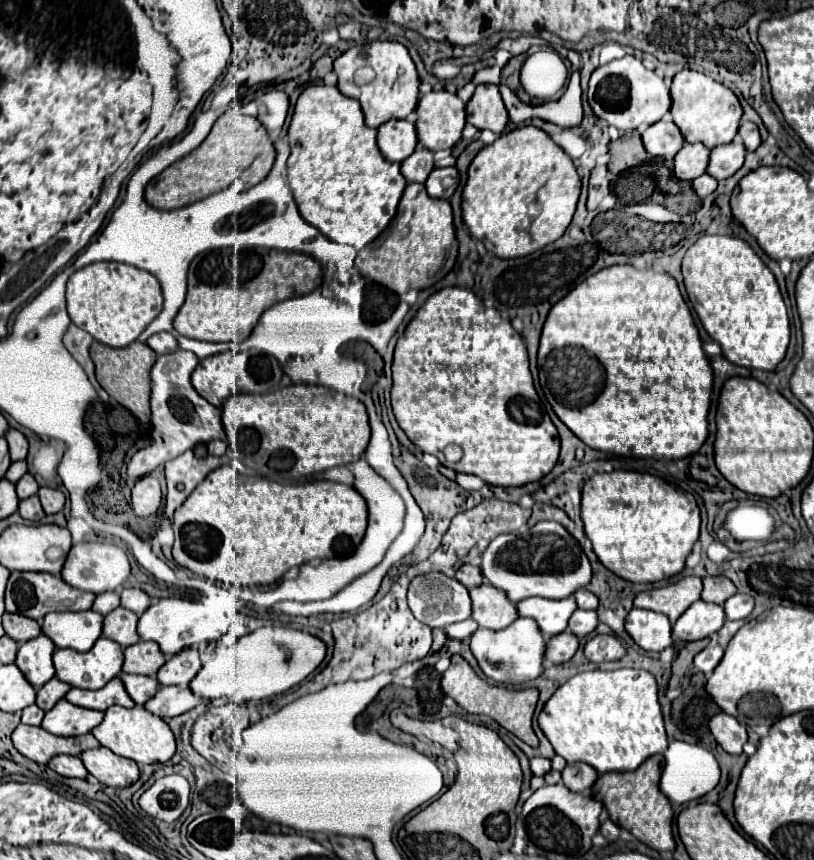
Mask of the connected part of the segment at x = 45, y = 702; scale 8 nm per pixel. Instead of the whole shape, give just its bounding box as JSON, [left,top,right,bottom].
[35,678,71,712]

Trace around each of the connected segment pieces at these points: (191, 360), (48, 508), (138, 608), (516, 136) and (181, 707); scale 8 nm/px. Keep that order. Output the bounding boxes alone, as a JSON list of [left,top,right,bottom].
[[127,350,227,480],[37,488,65,514],[121,588,151,616],[463,126,581,259],[145,686,201,718]]

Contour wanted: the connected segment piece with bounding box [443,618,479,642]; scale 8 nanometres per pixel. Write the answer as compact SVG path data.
M463 620L463 622L459 622L459 624L451 624L451 626L447 626L443 632L449 636L449 638L453 638L453 640L467 640L475 630L477 630L479 626L475 624L475 620Z

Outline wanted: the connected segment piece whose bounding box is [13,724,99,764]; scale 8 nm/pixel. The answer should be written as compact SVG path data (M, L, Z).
M19 724L15 728L13 744L23 756L39 764L47 764L57 754L81 756L89 748L99 748L99 742L95 740L93 734L83 734L77 738L75 736L59 738L55 734L49 734L41 726L25 726L25 724Z

